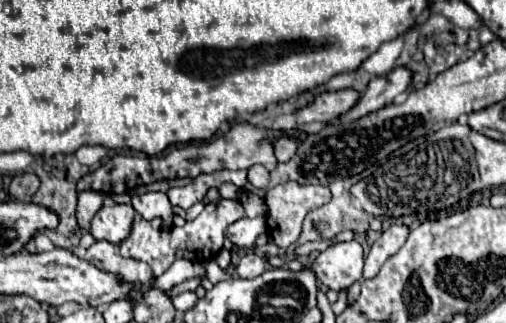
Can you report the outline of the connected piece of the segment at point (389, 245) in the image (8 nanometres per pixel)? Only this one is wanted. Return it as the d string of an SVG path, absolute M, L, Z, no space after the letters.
M402 223L402 225L390 225L390 227L372 243L370 253L368 253L366 261L364 261L364 279L376 277L376 273L380 271L380 265L382 265L392 253L396 253L396 251L404 245L408 233L410 233L410 229L408 229L408 225L404 225L404 223Z

